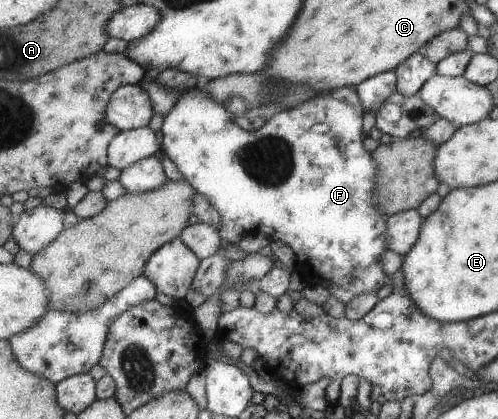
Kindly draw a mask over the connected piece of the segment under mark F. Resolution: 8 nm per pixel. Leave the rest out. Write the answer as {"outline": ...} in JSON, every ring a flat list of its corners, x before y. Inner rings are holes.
{"outline":[[345,86,328,93,320,92,311,100,299,104,296,108,285,109,283,112,273,115,257,131,240,129,230,119,230,116,231,113,226,111,226,107,222,103,216,102,204,90,195,88,185,94,182,93,175,108,165,116,162,127,162,153,178,165,178,168,185,176,185,180,196,189,196,192,205,196,220,211,222,217,221,226,218,228,220,236,229,243,238,243,240,241,239,235,243,229,248,235,263,233,269,236,272,241,281,240,288,244,296,254,295,268,302,277,303,282,312,286,319,285,327,288,329,293,338,298,344,305,359,296,360,293,378,292,378,287,384,281,384,273,380,269,378,255,382,251,388,250,389,245,386,233,387,217,375,209,375,181,378,179,378,171,376,171,371,153,366,153,364,147,362,147,362,137,364,137,362,135,362,103,360,102,357,87]]}

